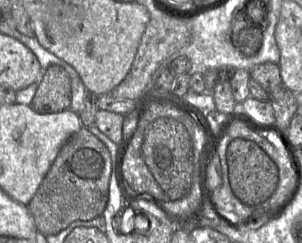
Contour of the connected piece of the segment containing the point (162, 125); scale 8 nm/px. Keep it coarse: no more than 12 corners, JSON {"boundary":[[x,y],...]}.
{"boundary":[[154,120],[142,153],[169,200],[189,192],[192,140],[180,121]]}

